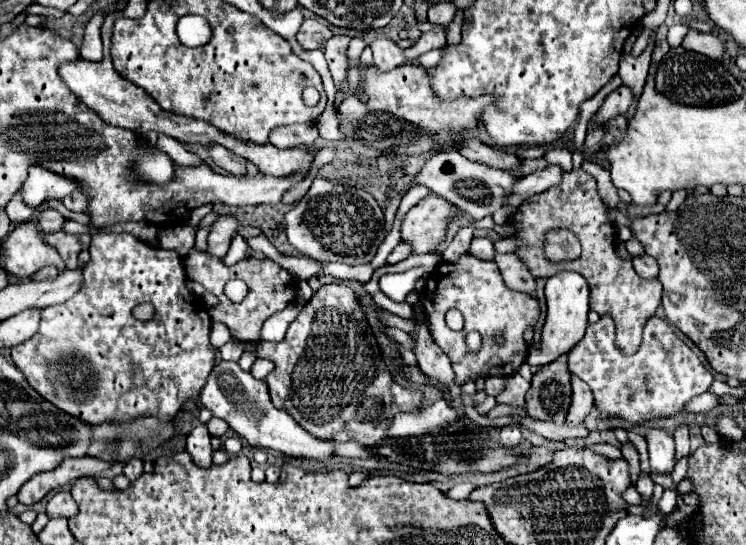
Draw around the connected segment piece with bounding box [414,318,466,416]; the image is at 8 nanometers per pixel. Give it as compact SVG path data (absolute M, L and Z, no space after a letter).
M416 320L416 360L418 360L418 366L420 370L428 376L428 378L434 378L438 384L440 384L440 392L444 396L450 396L450 406L452 410L456 410L458 416L464 416L464 410L466 410L466 404L464 404L464 398L462 398L462 386L456 384L456 376L452 372L452 366L450 366L450 358L440 350L440 346L432 340L430 332Z

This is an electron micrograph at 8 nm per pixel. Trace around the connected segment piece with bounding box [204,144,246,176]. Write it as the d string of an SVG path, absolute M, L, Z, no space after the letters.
M210 144L210 146L204 146L204 150L208 152L208 156L218 164L222 166L224 170L228 170L230 174L244 174L244 166L246 166L246 160L238 154L234 154L232 150L220 146L220 144Z

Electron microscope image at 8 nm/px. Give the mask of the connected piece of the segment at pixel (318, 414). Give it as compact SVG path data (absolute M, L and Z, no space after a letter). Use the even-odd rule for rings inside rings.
M322 284L318 292L310 298L310 302L300 310L296 320L288 326L282 342L258 344L258 358L266 358L276 364L272 374L266 378L272 404L280 410L286 410L306 432L322 440L354 440L364 446L384 444L394 416L402 412L418 412L424 400L424 394L420 390L404 388L392 378L388 366L384 364L384 356L376 346L374 334L366 322L366 314L360 306L358 294L346 284ZM350 330L352 334L356 334L354 346L346 342Z

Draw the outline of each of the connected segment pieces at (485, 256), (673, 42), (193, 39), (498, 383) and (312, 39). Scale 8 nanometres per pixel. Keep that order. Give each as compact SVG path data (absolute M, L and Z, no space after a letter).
M474 238L468 252L480 260L494 260L494 254L496 254L494 244L488 238Z
M675 24L668 29L667 41L671 48L677 48L681 45L684 36L688 33L689 27L683 24Z
M186 15L178 21L176 33L180 42L184 42L190 48L196 48L196 46L204 46L210 40L212 30L205 18L198 15Z
M486 378L486 394L498 396L504 390L504 378Z
M304 20L296 38L302 44L302 48L314 50L314 48L324 48L324 44L326 44L326 40L330 36L332 36L332 32L322 22L318 22L318 20Z

